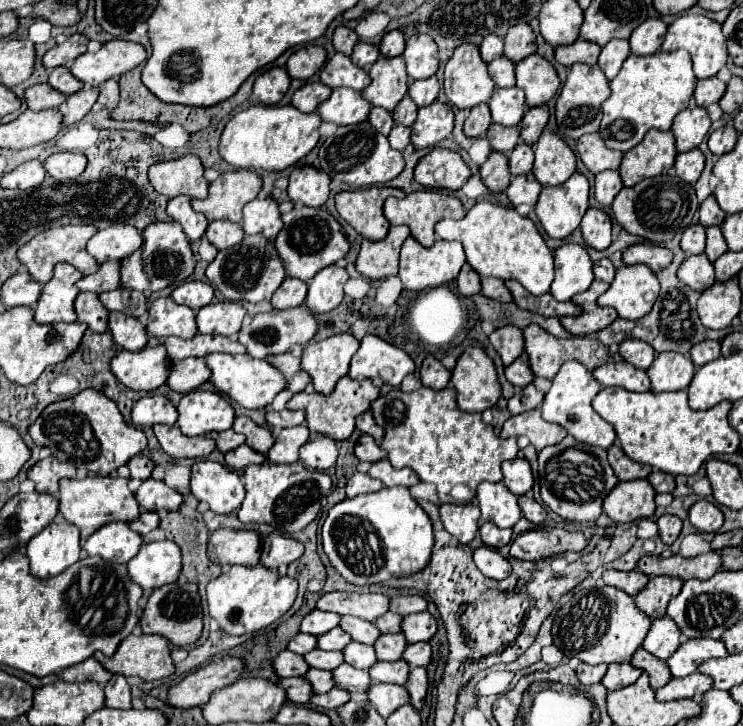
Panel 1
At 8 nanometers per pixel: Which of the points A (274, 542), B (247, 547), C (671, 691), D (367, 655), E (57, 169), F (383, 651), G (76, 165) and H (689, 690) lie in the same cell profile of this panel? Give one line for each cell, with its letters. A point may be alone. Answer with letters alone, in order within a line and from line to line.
A
B
C H
D
E G
F

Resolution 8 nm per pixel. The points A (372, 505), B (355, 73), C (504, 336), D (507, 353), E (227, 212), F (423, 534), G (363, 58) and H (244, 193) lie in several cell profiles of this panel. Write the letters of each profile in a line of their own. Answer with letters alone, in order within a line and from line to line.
A F
B
C D
E H
G

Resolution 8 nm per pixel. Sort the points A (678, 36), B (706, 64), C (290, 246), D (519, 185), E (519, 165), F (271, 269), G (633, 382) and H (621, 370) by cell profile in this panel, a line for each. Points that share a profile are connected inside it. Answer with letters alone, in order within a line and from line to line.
A B
C
D
E
F
G H

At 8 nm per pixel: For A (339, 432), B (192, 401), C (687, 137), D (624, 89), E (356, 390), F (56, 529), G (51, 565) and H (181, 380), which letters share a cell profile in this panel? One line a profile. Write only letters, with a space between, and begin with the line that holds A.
A E
B
C
D
F G
H

